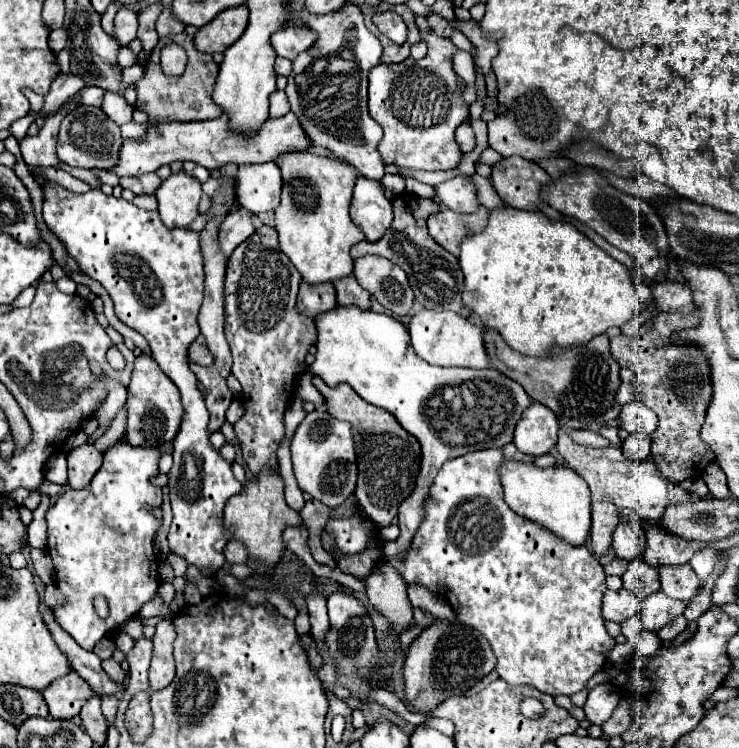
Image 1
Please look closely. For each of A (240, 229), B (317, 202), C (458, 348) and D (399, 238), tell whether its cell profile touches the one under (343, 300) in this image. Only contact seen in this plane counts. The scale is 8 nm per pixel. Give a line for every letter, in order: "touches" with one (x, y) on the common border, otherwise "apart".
A: apart
B: touches (343, 278)
C: apart
D: apart

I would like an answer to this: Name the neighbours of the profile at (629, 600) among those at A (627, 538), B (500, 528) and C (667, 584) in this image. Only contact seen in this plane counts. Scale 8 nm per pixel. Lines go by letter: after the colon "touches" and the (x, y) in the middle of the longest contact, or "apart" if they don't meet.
A: apart
B: touches (601, 604)
C: apart

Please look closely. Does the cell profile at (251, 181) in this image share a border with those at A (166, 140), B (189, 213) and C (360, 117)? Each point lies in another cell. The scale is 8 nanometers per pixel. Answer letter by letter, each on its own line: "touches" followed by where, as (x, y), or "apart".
A: touches (257, 163)
B: apart
C: apart

